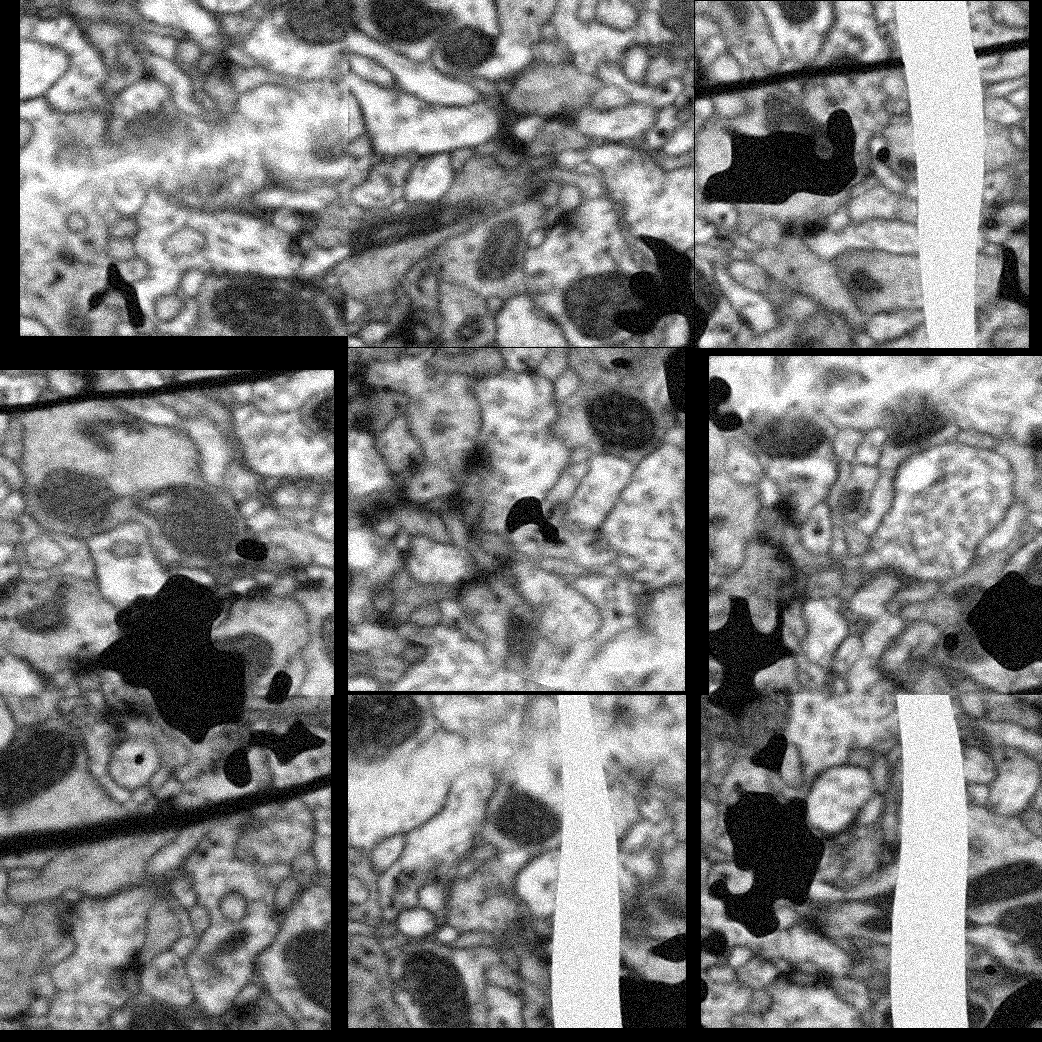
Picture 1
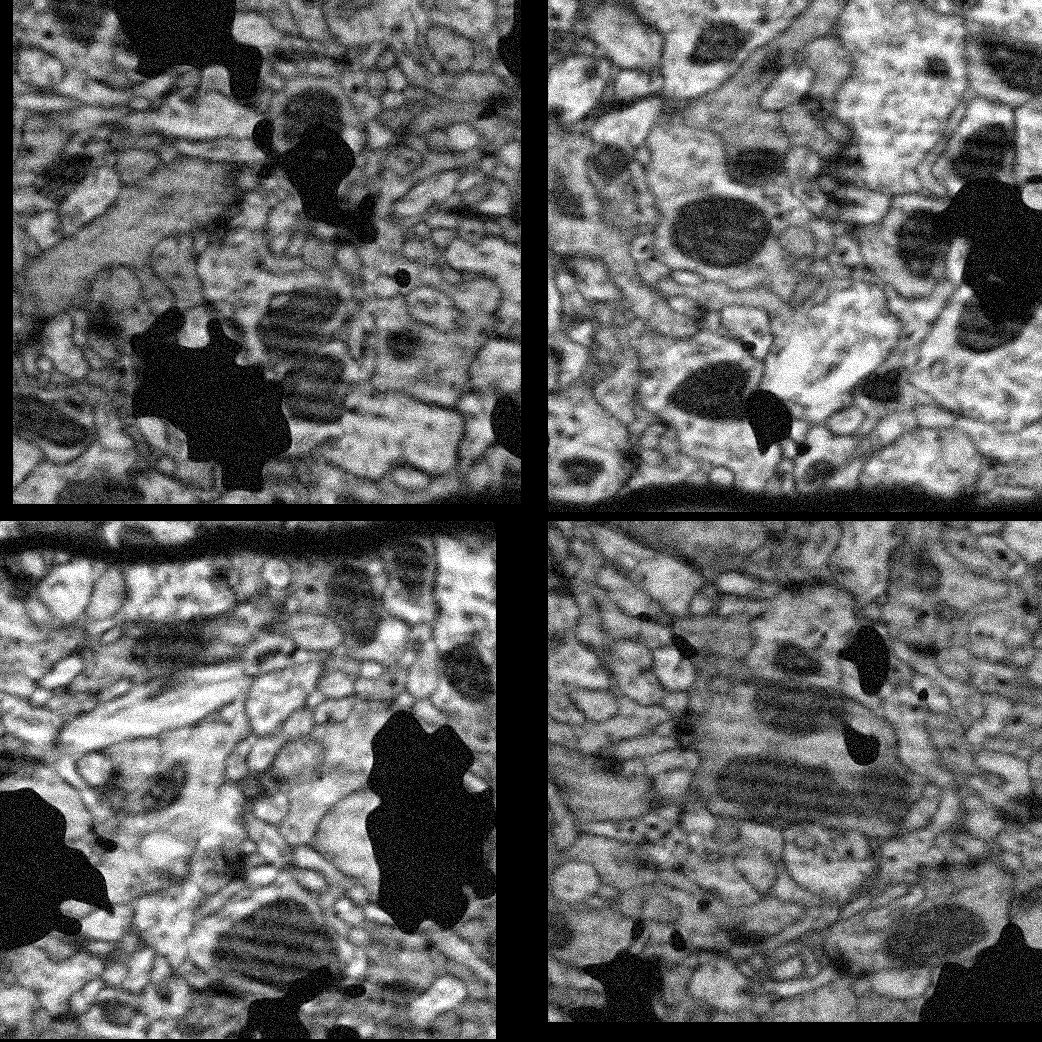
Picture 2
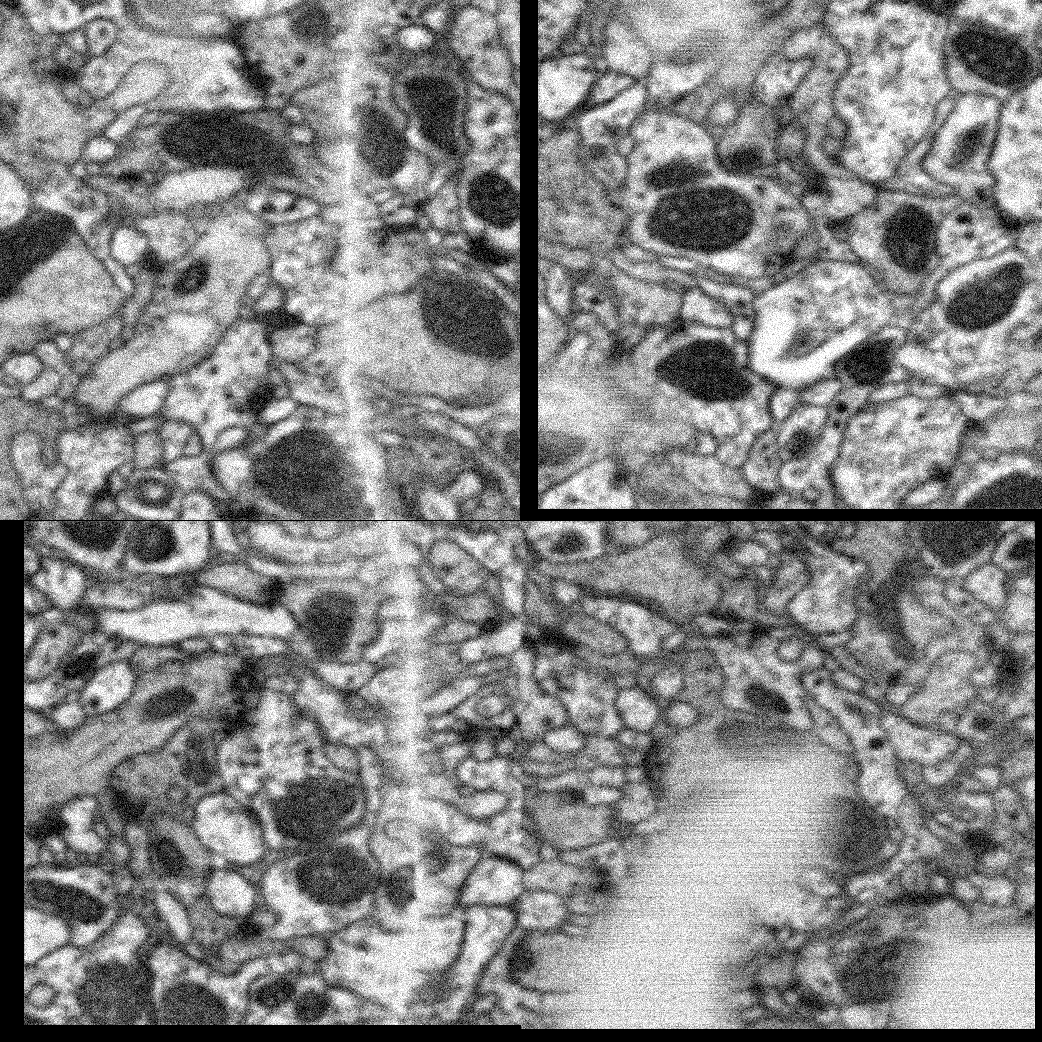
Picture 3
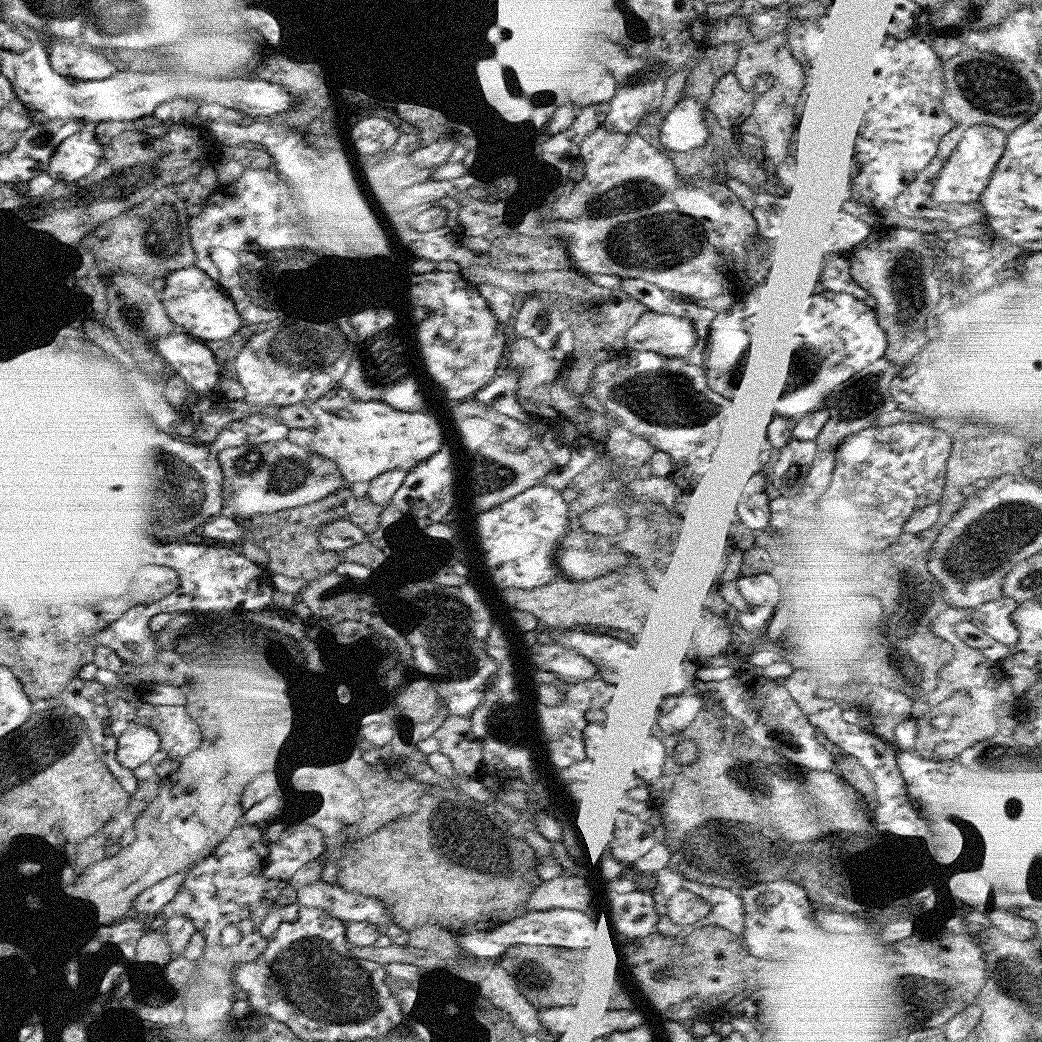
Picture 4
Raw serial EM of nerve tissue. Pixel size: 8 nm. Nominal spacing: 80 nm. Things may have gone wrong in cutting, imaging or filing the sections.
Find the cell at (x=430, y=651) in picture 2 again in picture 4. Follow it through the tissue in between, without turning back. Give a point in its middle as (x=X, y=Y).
(x=454, y=736)

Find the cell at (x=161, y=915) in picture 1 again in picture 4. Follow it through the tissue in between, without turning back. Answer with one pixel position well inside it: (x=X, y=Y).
(x=153, y=955)

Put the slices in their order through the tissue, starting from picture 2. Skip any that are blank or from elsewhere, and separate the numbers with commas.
2, 3, 4, 1

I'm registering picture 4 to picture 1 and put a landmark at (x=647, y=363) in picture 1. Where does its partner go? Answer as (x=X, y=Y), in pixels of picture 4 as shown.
(x=1024, y=31)

